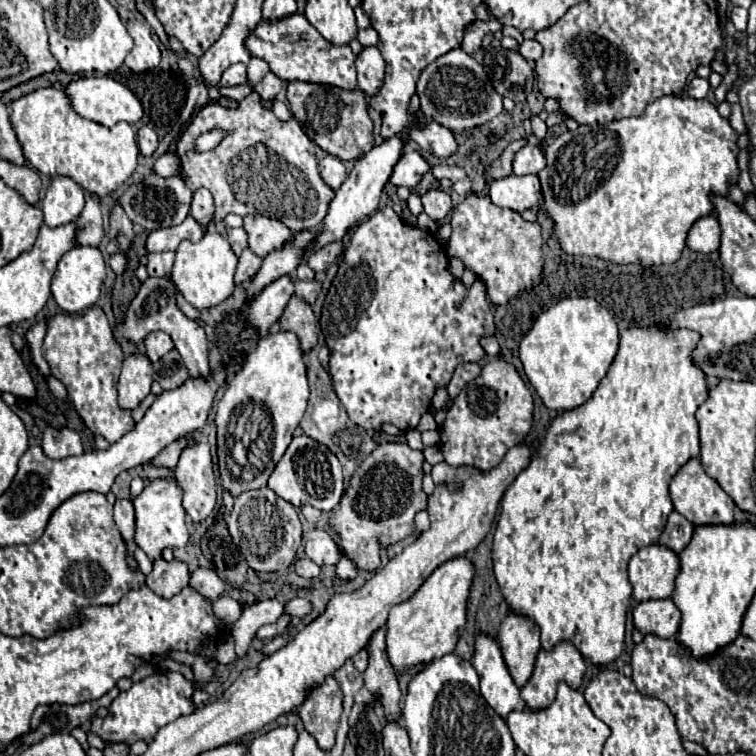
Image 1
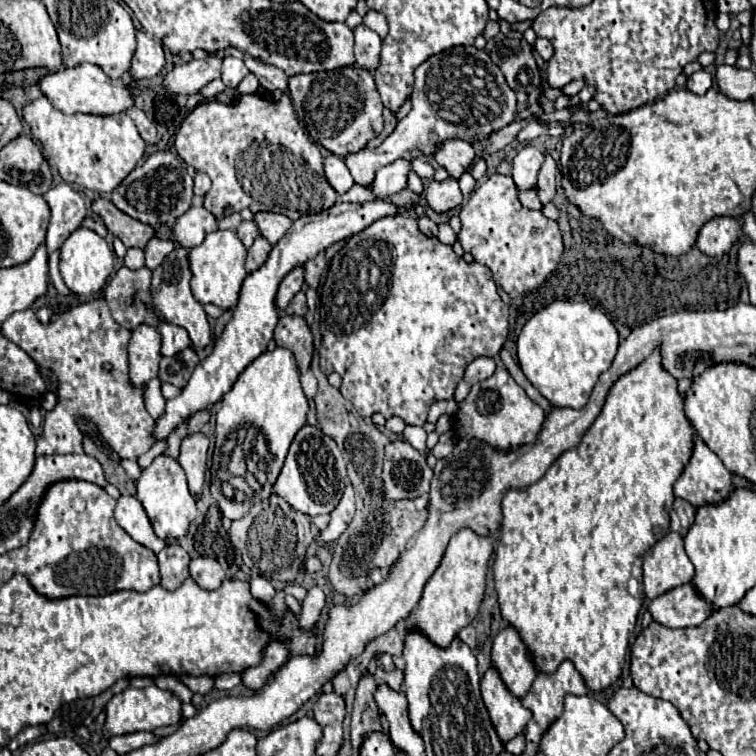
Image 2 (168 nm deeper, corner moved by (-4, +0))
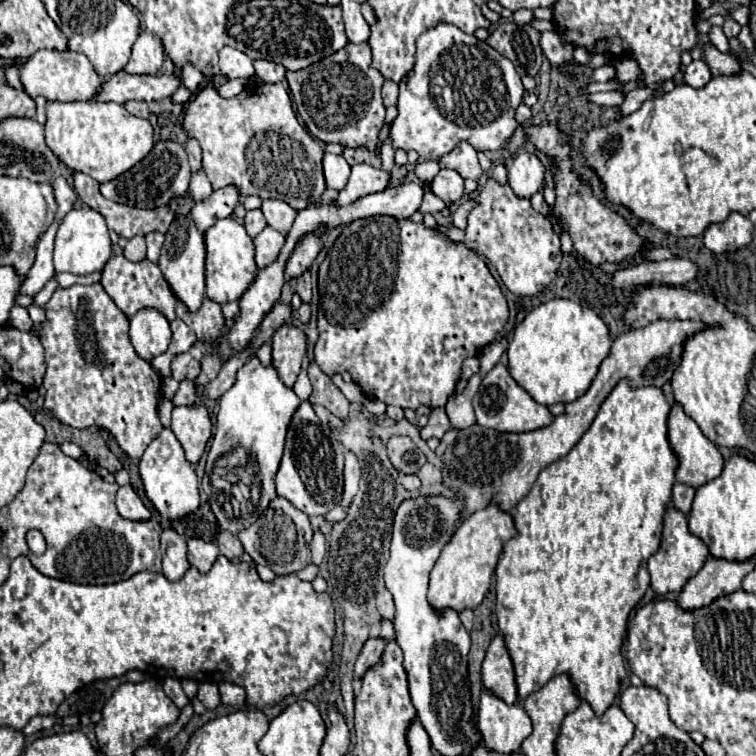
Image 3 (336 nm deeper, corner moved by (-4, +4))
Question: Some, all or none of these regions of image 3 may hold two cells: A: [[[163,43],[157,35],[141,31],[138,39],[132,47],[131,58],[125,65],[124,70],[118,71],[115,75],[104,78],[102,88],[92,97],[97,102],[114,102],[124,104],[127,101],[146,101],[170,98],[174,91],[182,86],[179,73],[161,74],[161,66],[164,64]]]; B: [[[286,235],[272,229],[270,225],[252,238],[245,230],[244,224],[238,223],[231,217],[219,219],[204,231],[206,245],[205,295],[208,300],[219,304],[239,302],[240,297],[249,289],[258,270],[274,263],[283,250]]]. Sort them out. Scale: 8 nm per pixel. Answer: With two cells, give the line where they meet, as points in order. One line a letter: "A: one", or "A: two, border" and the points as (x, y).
A: two, border (124, 71), (133, 74), (156, 74), (160, 72)
B: two, border (253, 238), (254, 261), (258, 269)

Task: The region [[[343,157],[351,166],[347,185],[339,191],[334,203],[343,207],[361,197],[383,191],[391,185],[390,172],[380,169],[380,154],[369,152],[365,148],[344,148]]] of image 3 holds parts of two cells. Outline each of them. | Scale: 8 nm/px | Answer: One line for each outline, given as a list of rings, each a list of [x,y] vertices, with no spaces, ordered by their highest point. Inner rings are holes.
[[[344,148],[343,157],[349,163],[349,166],[354,166],[360,163],[367,163],[371,167],[380,168],[381,166],[381,157],[380,154],[374,154],[369,152],[365,148]]]
[[[367,163],[351,166],[351,174],[347,185],[339,191],[334,203],[343,207],[357,201],[361,197],[383,191],[391,185],[390,172],[371,167]]]

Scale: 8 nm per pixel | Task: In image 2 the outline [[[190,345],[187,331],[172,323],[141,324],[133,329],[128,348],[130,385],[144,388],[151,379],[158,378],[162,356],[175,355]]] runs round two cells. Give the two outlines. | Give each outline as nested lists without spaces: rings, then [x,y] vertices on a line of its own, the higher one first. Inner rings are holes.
[[[162,322],[156,325],[156,329],[161,336],[161,356],[175,355],[191,345],[191,340],[183,327]]]
[[[141,324],[132,330],[128,348],[128,375],[130,385],[144,388],[153,378],[158,378],[162,356],[161,336],[156,326]]]

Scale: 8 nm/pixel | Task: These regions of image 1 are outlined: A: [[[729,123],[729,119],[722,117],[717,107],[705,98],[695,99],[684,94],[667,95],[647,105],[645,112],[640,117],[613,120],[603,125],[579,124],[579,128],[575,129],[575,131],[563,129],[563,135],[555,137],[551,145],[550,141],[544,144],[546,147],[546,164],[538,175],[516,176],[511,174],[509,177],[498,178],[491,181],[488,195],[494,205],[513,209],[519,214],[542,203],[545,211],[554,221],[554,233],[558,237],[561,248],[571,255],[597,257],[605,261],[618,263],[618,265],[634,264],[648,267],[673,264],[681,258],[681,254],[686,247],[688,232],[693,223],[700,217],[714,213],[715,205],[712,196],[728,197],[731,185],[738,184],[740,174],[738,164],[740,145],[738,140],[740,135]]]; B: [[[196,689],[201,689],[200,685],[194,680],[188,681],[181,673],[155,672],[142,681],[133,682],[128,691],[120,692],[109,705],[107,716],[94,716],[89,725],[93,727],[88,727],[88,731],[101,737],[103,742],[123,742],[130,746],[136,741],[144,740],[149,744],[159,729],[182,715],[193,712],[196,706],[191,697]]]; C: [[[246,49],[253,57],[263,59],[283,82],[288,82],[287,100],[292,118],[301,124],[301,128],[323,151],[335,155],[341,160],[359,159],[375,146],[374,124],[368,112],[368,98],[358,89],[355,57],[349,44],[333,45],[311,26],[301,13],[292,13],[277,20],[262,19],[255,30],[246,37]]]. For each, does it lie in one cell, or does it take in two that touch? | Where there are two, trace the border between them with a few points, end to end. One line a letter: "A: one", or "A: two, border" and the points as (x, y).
A: two, border (538, 175), (540, 189), (542, 202)
B: one
C: two, border (288, 82), (290, 80), (305, 80), (327, 83), (340, 88), (357, 88)

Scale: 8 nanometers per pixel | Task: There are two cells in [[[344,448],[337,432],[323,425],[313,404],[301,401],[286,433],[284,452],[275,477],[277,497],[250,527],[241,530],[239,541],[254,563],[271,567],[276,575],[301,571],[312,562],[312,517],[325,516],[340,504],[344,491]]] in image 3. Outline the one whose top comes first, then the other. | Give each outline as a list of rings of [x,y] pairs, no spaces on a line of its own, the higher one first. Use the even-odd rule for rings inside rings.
[[[302,400],[287,429],[284,452],[275,477],[277,496],[287,499],[310,519],[325,516],[342,500],[344,450],[337,432],[323,425],[309,400]]]
[[[275,497],[271,504],[250,527],[241,530],[239,541],[254,563],[271,567],[276,575],[288,575],[301,571],[312,562],[310,543],[314,535],[313,524],[308,515],[301,512],[283,497]]]

